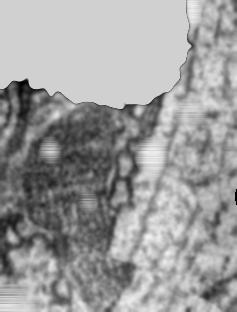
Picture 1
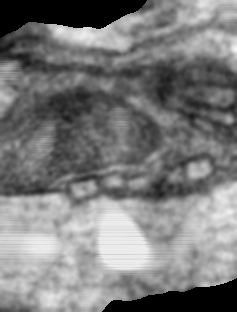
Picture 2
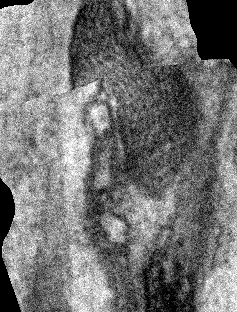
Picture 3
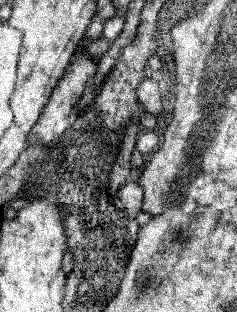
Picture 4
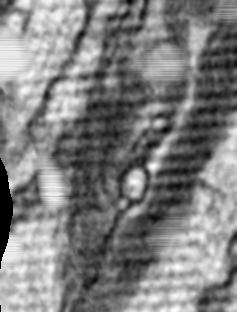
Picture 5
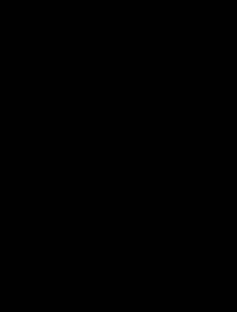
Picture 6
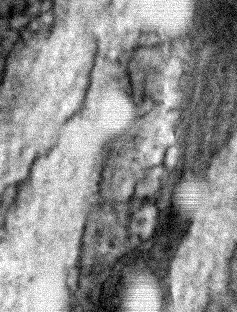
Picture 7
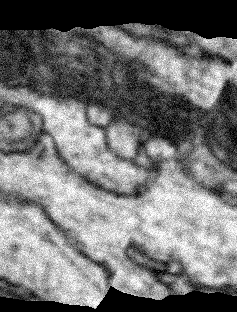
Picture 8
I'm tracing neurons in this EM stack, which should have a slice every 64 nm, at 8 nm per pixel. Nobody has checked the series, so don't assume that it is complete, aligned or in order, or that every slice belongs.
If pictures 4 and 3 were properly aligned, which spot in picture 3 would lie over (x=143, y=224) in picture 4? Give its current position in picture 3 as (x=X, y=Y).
(x=99, y=91)

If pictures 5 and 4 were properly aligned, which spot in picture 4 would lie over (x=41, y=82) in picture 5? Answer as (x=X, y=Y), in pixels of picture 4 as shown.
(x=36, y=99)

